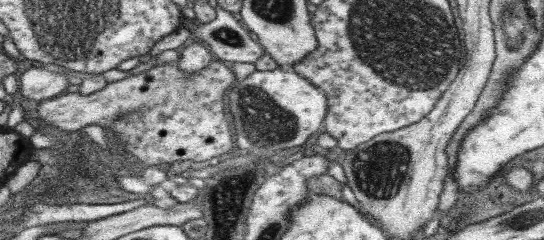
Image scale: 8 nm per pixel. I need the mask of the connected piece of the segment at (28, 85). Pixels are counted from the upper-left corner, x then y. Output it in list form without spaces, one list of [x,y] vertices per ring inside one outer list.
[[[43,67],[31,68],[17,77],[21,100],[49,100],[71,90],[69,76],[51,72]]]

